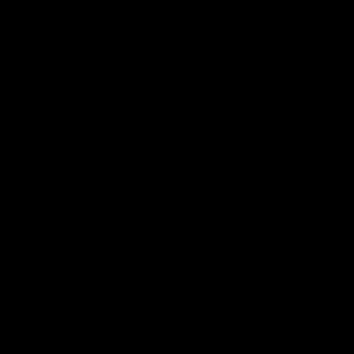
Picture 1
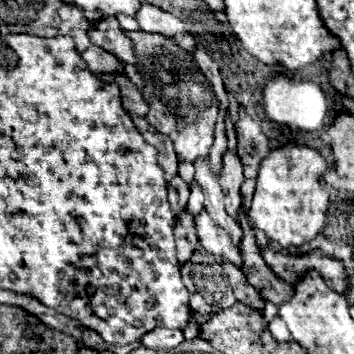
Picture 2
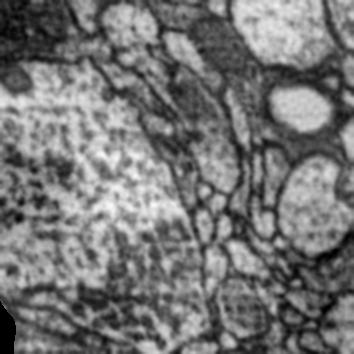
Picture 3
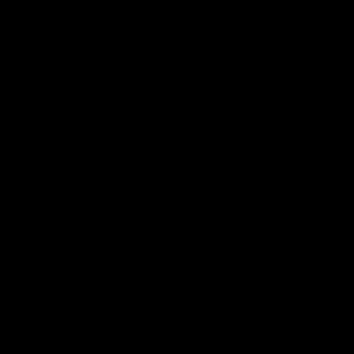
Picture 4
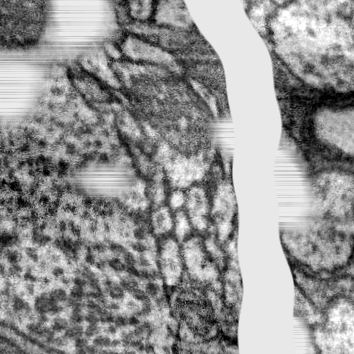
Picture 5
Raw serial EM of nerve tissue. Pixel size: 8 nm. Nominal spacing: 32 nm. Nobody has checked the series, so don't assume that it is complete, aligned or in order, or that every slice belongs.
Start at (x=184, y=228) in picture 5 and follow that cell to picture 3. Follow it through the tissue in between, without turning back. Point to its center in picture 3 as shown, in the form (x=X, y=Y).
(x=225, y=226)

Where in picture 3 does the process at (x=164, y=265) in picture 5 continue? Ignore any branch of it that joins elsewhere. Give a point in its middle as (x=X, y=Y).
(x=216, y=268)

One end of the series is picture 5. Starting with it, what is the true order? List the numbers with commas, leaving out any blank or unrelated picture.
5, 2, 3

